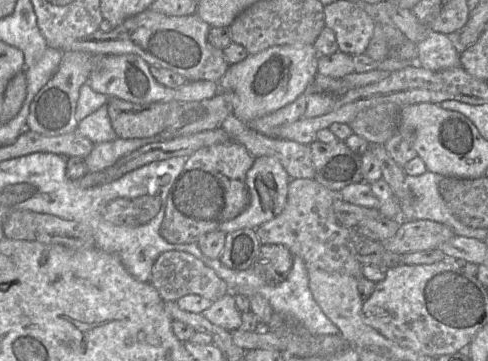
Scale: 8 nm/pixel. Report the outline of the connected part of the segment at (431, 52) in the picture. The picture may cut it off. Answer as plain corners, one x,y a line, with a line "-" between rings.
433,30
425,40
417,43
416,47
419,67
440,71
461,66
460,53
447,35

